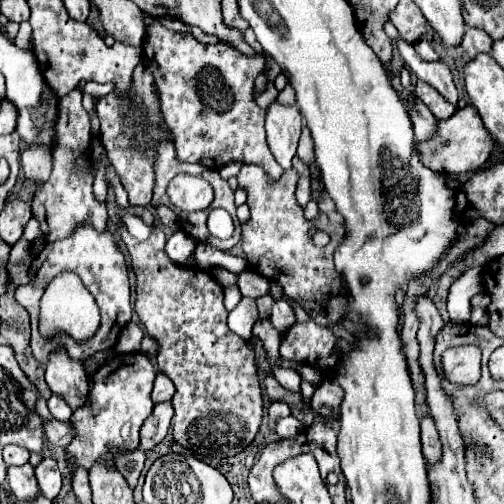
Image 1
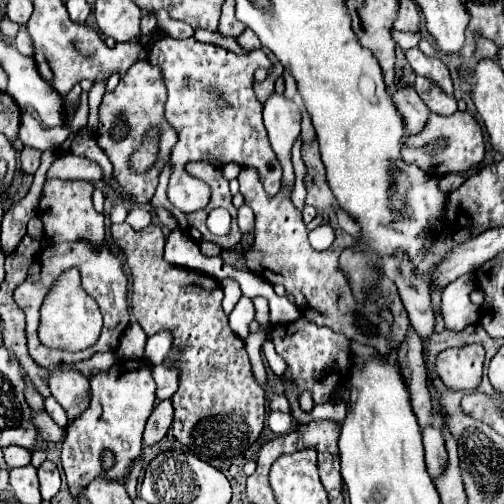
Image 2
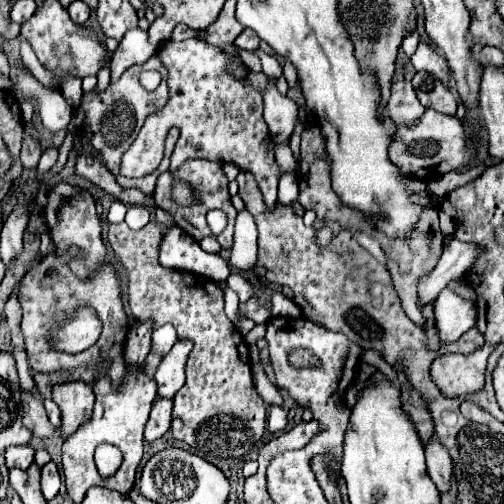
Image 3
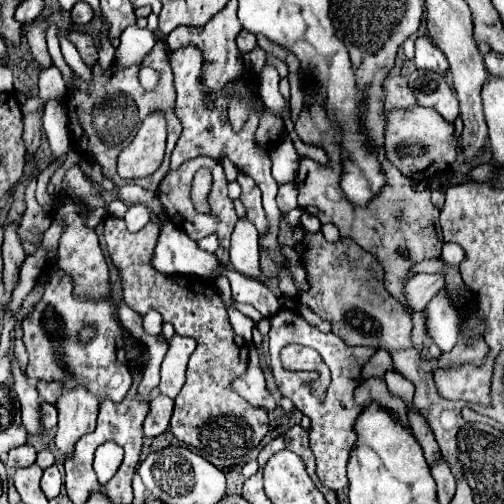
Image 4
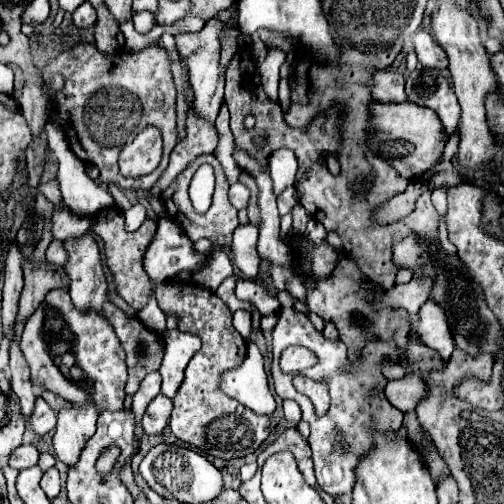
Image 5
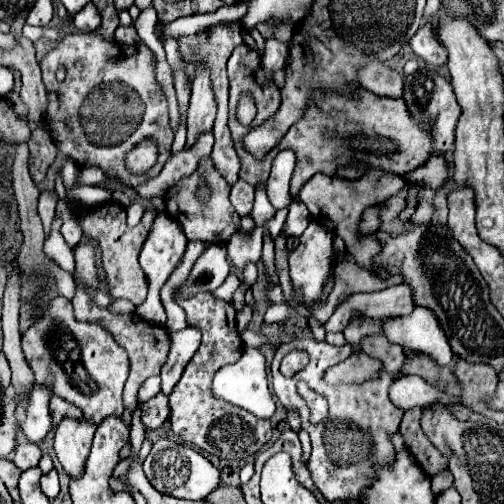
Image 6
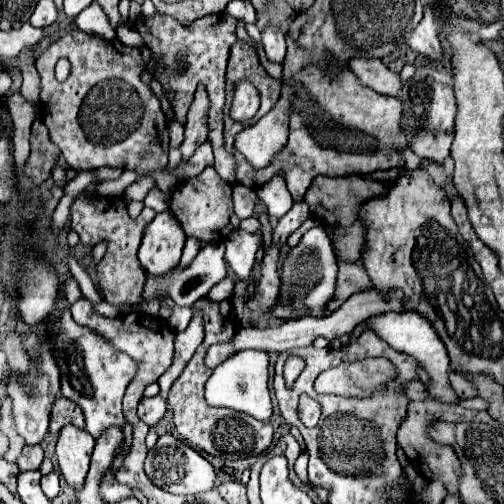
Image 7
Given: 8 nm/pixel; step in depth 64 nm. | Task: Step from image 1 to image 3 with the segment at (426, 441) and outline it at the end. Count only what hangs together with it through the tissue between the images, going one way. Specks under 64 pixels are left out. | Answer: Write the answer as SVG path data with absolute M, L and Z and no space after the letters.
M436 434L430 436L430 440L426 442L426 466L428 466L428 474L434 480L434 484L438 486L440 492L448 490L450 484L450 476L452 476L452 458L448 454L448 450L442 446L440 438Z

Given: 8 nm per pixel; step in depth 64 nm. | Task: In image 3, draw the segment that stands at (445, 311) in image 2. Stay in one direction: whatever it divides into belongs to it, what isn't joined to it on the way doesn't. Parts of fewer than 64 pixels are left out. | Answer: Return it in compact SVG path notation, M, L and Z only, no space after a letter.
M444 288L438 294L434 302L434 314L440 340L444 342L460 338L476 324L476 304L458 296L452 288Z

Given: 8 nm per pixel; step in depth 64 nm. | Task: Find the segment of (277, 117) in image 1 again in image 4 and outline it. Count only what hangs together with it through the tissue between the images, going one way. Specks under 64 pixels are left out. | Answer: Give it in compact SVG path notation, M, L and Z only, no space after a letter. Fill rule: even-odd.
M264 66L262 70L262 86L260 86L260 98L266 106L268 112L272 112L274 116L278 116L282 122L286 120L284 112L288 110L288 100L282 98L282 94L278 92L278 72L272 66ZM294 182L280 184L280 188L278 188L278 208L282 212L290 212L292 208L296 208L298 206L296 196L298 196L298 192L296 192L296 184Z

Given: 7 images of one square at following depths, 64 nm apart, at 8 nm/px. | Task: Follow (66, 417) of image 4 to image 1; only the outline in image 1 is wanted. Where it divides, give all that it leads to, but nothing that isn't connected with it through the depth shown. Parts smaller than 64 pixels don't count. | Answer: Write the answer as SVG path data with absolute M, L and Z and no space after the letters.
M64 346L48 356L46 362L46 382L54 394L60 394L74 410L84 404L88 396L88 376L78 360L70 358Z

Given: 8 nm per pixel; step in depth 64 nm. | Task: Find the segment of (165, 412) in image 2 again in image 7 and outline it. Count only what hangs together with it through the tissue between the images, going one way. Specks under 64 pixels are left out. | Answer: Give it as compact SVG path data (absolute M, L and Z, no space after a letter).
M162 396L142 398L142 402L138 404L138 416L148 426L156 426L164 418L164 414L166 414L166 400Z

